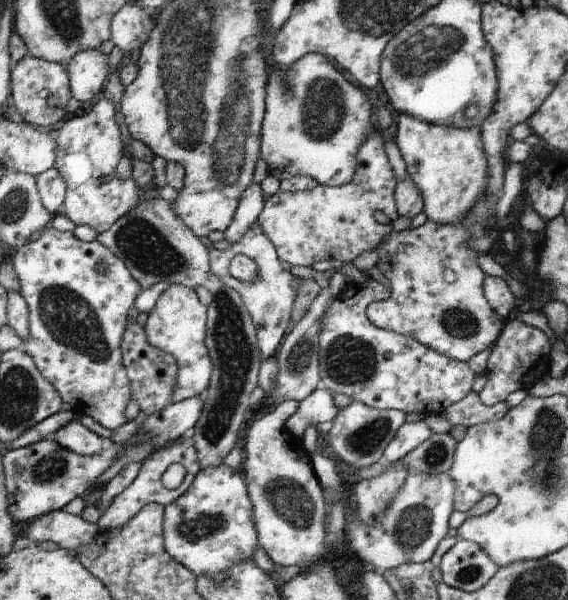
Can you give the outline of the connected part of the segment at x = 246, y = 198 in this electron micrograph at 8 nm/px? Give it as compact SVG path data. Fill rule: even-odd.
M251 183L241 195L239 206L235 211L233 222L224 232L225 241L231 244L237 243L243 237L245 231L257 223L264 209L264 203L267 196L262 191L259 183Z

